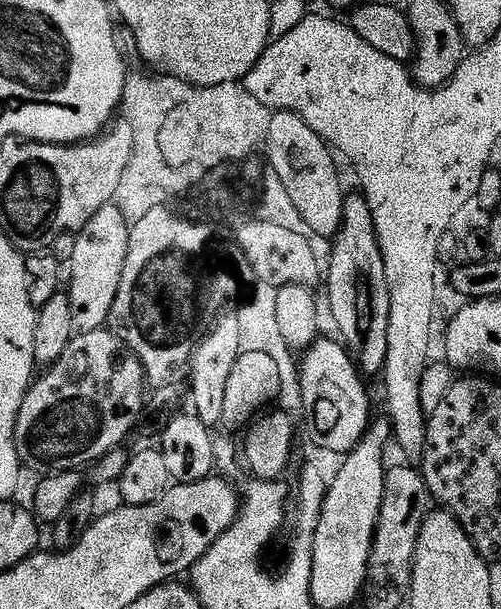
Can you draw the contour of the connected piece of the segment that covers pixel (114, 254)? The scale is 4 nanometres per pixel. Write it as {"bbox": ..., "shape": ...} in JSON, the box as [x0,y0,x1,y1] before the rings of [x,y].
{"bbox":[68,205,132,332],"shape":[[[115,205],[100,209],[88,225],[77,232],[76,253],[68,264],[68,294],[72,321],[79,332],[105,328],[110,321],[112,305],[120,289],[120,277],[124,273],[124,261],[128,257],[132,224]]]}

